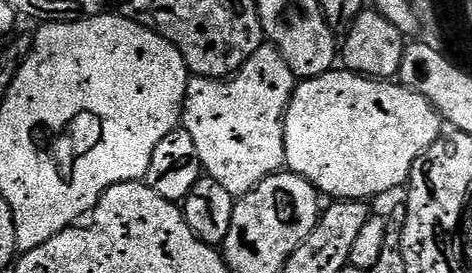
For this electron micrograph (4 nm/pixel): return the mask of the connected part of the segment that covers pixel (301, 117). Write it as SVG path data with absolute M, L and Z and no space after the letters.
M334 68L323 76L298 81L285 113L285 166L306 178L322 195L333 200L374 200L406 185L411 168L431 144L442 137L443 119L423 96L411 92L396 80L366 78L352 70Z

